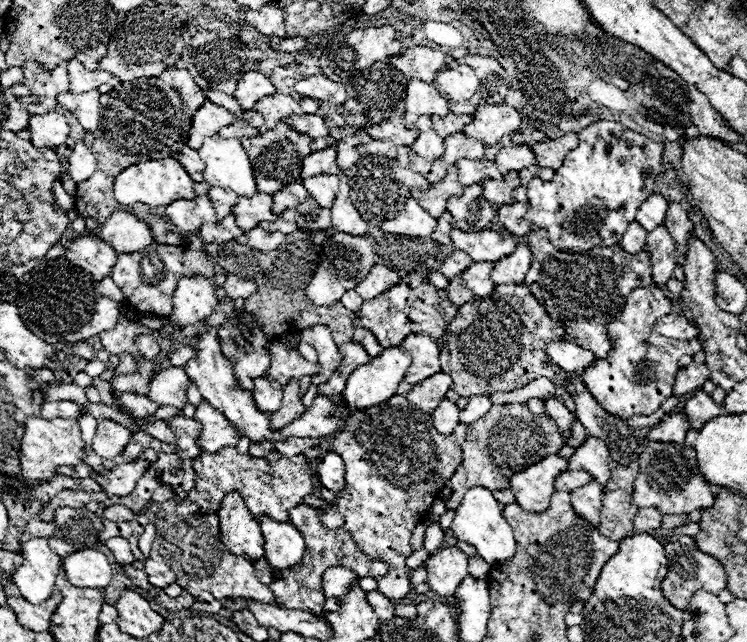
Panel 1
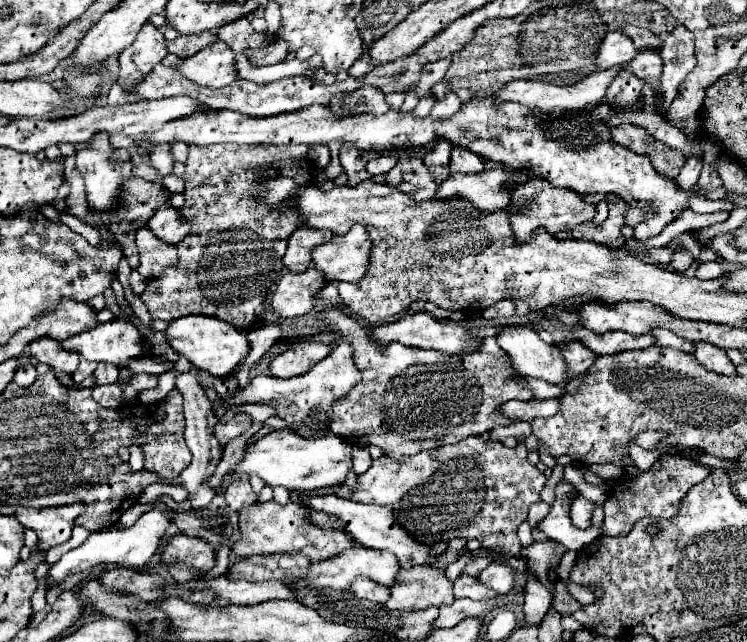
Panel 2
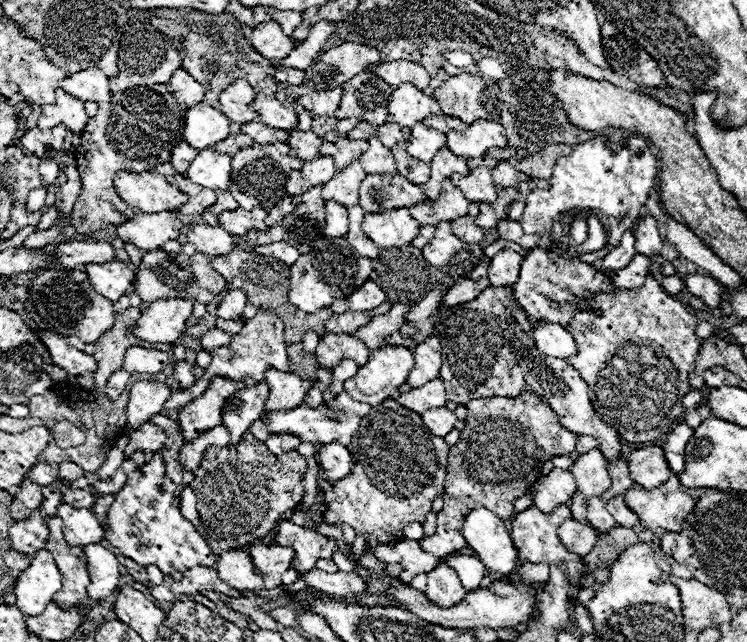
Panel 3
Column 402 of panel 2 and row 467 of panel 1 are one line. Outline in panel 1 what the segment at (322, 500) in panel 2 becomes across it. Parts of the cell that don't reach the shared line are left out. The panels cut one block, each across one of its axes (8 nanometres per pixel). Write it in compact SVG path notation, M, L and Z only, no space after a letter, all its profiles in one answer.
M552 454L540 460L536 466L514 474L510 478L510 490L516 496L516 504L528 512L548 510L550 498L554 494L554 480L564 470L568 470L568 462L558 454Z

